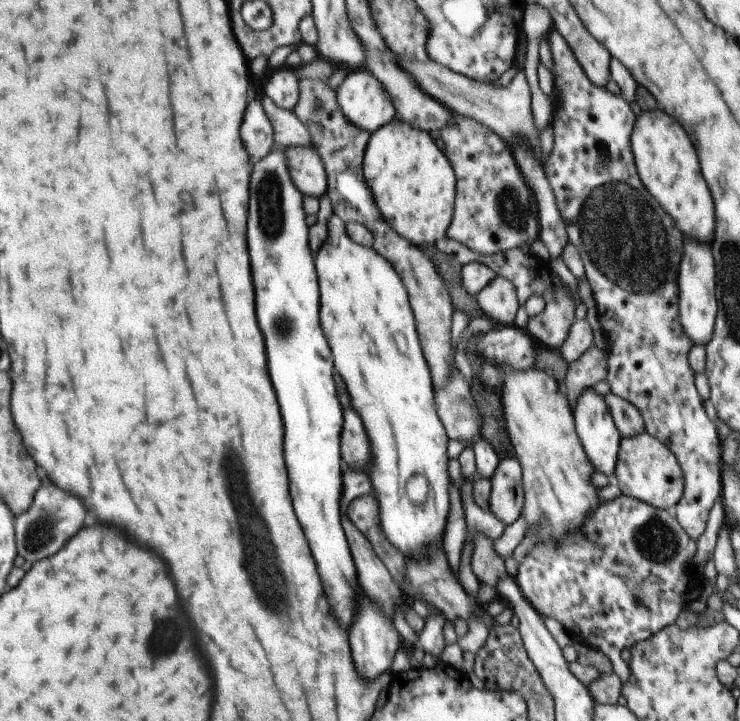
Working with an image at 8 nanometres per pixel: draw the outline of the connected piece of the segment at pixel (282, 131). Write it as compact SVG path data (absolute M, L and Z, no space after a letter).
M270 97L262 98L261 103L273 126L274 147L285 149L312 146L308 129L293 111L278 108Z

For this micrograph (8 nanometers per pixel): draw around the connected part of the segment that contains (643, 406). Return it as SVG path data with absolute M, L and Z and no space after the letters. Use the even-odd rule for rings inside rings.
M554 28L549 30L547 36L549 42L549 51L552 55L553 65L551 66L551 73L555 77L553 84L557 89L558 100L552 100L553 113L551 116L551 127L553 128L553 149L549 157L543 164L544 172L550 181L552 190L554 191L558 208L560 209L562 218L564 219L567 235L569 241L576 247L576 250L581 254L582 264L585 268L585 277L589 282L592 294L595 300L595 307L597 310L598 320L602 323L603 329L609 336L609 345L606 348L607 354L607 378L604 380L609 384L611 392L617 394L631 402L641 413L645 422L645 431L652 436L655 436L660 442L663 442L668 448L677 456L678 462L683 470L684 475L684 490L683 495L678 503L676 503L671 512L678 519L682 528L689 534L690 538L697 540L704 537L704 529L707 527L710 509L722 494L722 479L721 471L723 464L723 456L721 455L721 442L719 432L716 428L715 422L708 418L704 411L703 400L696 390L694 385L695 372L688 365L688 353L694 346L693 342L685 334L680 313L679 313L679 290L678 290L678 271L679 264L683 257L683 232L674 224L673 218L658 204L658 201L652 202L650 193L646 190L644 183L640 180L635 158L631 147L631 132L634 128L635 114L628 104L627 100L622 94L617 95L611 93L606 87L599 87L595 85L584 72L580 66L578 59L572 52L570 46L564 37ZM605 150L610 156L609 166L600 166L600 151Z

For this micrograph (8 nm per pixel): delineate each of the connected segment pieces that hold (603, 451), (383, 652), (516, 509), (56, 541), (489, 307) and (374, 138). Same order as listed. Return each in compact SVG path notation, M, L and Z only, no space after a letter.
M592 387L584 389L576 399L574 406L574 420L576 420L576 432L584 444L584 450L588 452L590 462L594 464L596 471L611 476L615 474L617 454L621 434L615 427L610 409L605 401L605 395L596 392Z
M360 596L360 608L356 614L356 620L352 622L350 630L350 648L352 648L352 660L356 664L356 670L364 680L374 680L376 676L384 674L390 670L392 660L394 660L394 650L400 646L400 636L398 632L394 634L394 628L390 622L376 610L376 606Z
M514 456L500 460L490 480L490 511L507 527L520 518L524 504L522 470L518 460Z
M44 478L32 504L15 518L19 562L22 562L20 556L28 562L36 562L36 560L56 554L62 548L62 544L66 544L78 532L78 528L82 528L86 524L86 516L88 516L88 512L78 496L58 488L48 478Z
M496 275L475 298L483 314L491 318L496 326L512 326L522 306L512 281L500 275Z
M398 118L377 128L370 135L365 150L363 175L385 221L388 221L400 236L406 236L406 240L421 247L436 242L446 234L454 217L457 180L450 161L428 131L416 128Z

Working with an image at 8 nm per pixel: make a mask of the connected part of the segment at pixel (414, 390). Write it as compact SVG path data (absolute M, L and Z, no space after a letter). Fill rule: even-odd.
M332 213L327 221L328 240L320 246L314 258L320 282L320 326L332 350L334 366L348 386L354 410L360 414L372 444L374 460L370 478L380 504L382 530L402 554L418 556L430 544L442 544L444 526L450 514L450 478L446 470L448 438L436 414L430 370L424 356L420 354L422 350L414 316L400 276L379 252L354 242L348 236L345 219ZM412 476L422 476L426 480L426 496L406 494L406 484Z

